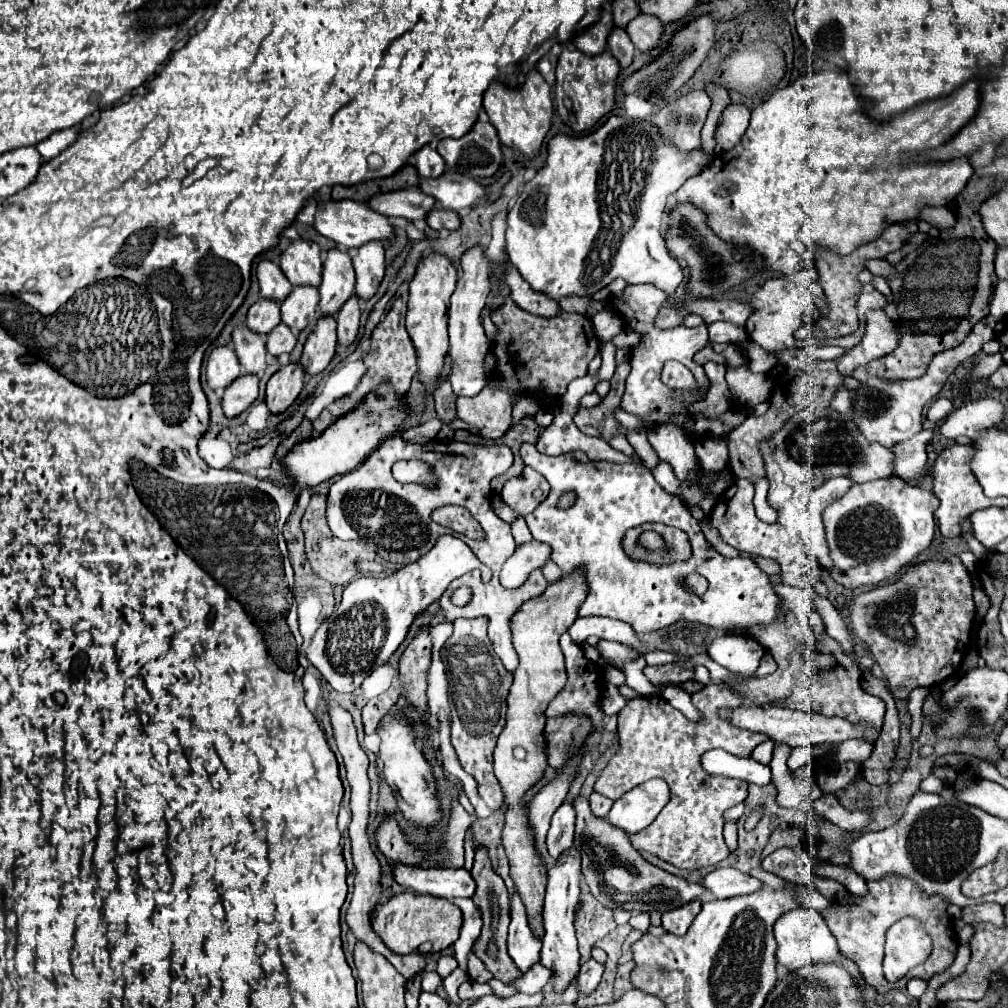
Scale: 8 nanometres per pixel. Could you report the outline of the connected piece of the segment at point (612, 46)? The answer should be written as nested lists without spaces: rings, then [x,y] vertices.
[[[614,28],[614,32],[608,38],[608,50],[618,60],[620,68],[628,68],[632,64],[632,60],[634,60],[634,50],[636,48],[632,46],[632,40],[628,38],[626,30]]]

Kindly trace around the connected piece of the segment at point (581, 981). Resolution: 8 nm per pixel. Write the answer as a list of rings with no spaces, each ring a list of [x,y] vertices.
[[[588,960],[584,964],[580,964],[580,972],[578,972],[578,978],[576,978],[576,990],[584,996],[592,994],[594,988],[600,984],[600,978],[602,978],[602,972],[604,972],[604,966],[598,964],[596,960]]]

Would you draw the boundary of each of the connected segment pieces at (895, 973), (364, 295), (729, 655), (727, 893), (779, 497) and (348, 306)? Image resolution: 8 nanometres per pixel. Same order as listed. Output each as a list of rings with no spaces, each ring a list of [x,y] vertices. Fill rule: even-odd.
[[[916,918],[898,920],[886,934],[884,976],[888,982],[904,978],[932,954],[932,938]]]
[[[380,242],[360,246],[352,256],[352,266],[356,272],[356,296],[366,302],[378,292],[378,286],[384,278],[384,246]]]
[[[726,634],[710,642],[708,656],[732,674],[748,680],[758,670],[764,648],[754,638],[742,634]]]
[[[718,868],[702,880],[702,886],[708,888],[716,898],[734,898],[734,896],[752,894],[760,890],[764,884],[758,878],[742,874],[740,870]]]
[[[802,410],[794,414],[780,432],[760,444],[760,450],[770,482],[768,504],[774,510],[780,510],[784,502],[798,500],[816,486],[822,486],[828,478],[840,474],[848,474],[856,484],[892,476],[892,450],[878,442],[868,442],[854,420],[836,410]]]
[[[352,296],[342,306],[342,310],[336,314],[336,322],[338,322],[338,346],[346,348],[356,340],[360,328],[360,302],[356,296]]]

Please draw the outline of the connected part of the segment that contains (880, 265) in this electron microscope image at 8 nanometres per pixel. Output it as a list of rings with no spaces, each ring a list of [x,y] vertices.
[[[870,260],[870,262],[868,262],[868,270],[870,270],[874,276],[886,278],[886,276],[892,272],[892,266],[890,266],[890,262],[886,262],[886,260]]]

